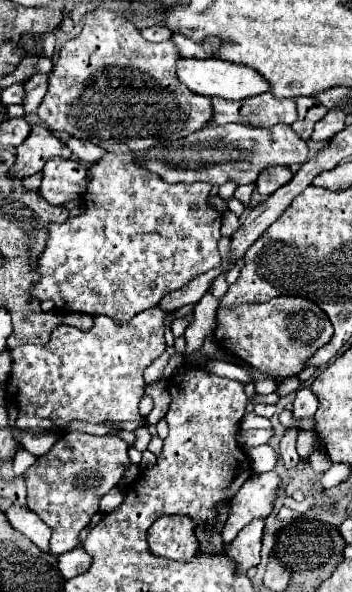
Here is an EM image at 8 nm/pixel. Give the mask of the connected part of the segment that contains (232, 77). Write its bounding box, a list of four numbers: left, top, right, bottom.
[177,57,269,99]

